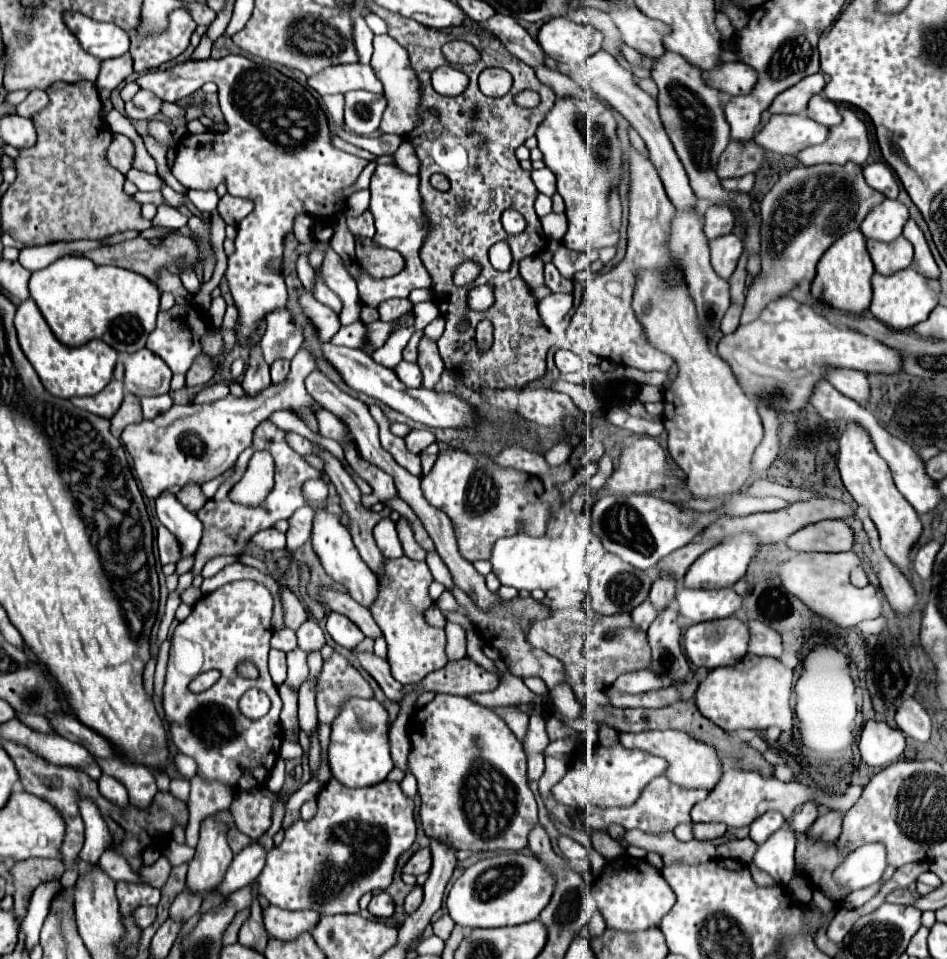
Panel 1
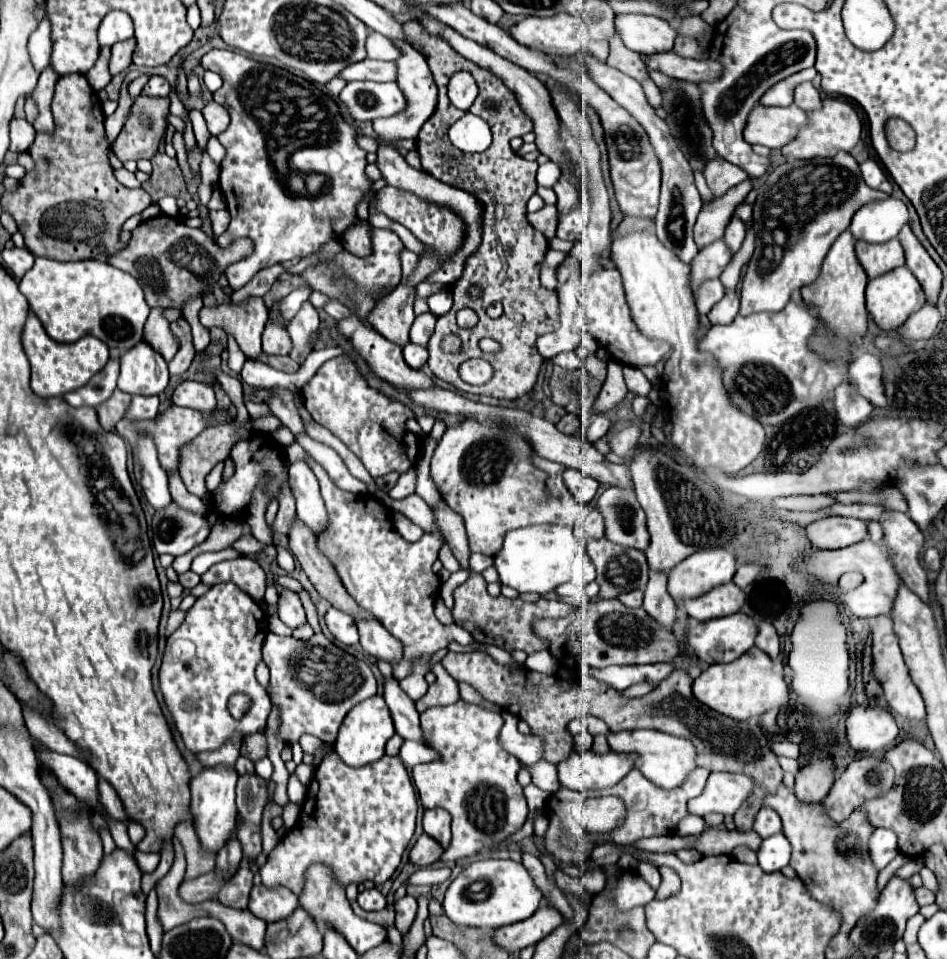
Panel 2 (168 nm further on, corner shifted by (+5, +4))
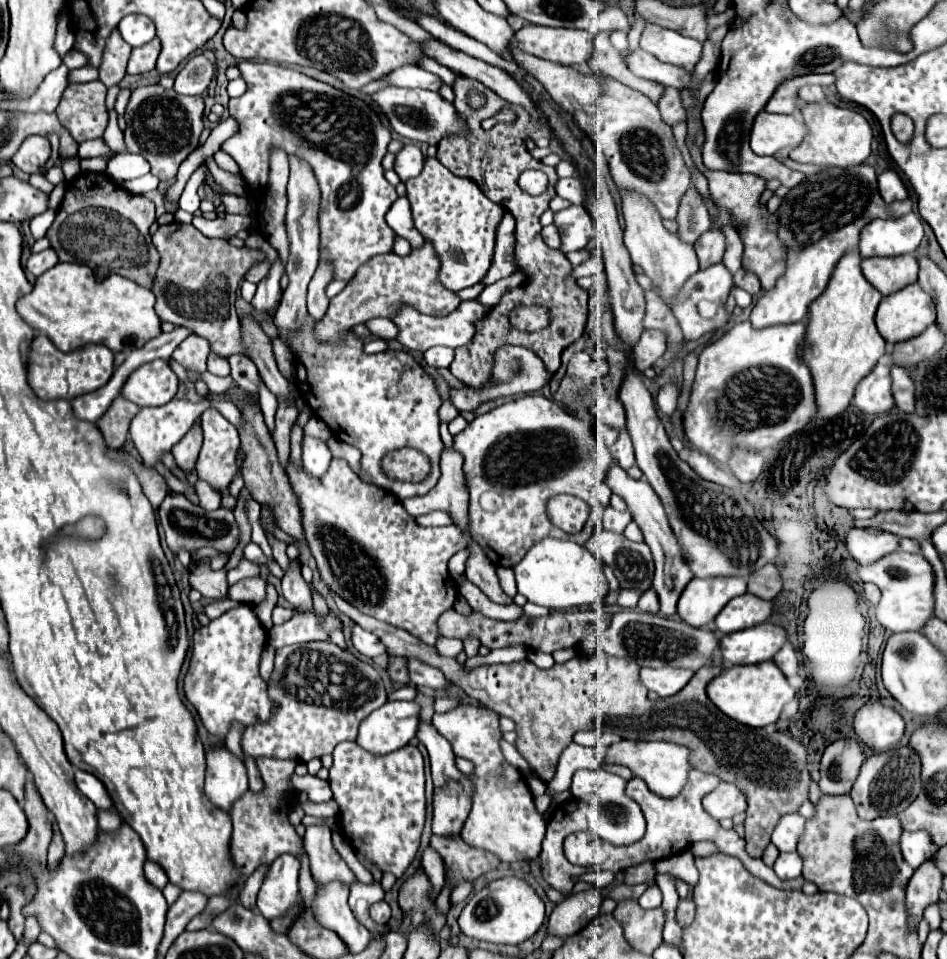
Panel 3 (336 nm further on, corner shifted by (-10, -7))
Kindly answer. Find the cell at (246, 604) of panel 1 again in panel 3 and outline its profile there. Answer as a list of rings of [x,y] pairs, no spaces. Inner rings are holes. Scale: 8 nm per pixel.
[[[248,604],[224,612],[220,618],[210,620],[208,626],[202,626],[194,632],[194,648],[190,668],[184,678],[184,692],[208,732],[216,734],[218,740],[224,740],[232,722],[252,726],[268,720],[272,714],[274,704],[268,698],[266,682],[258,672],[264,644],[266,630]]]

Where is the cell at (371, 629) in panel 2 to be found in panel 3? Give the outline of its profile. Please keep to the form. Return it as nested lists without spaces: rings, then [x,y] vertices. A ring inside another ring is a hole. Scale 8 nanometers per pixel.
[[[408,658],[408,672],[410,672],[410,680],[416,686],[424,686],[424,688],[432,688],[432,690],[448,690],[450,684],[446,682],[444,674],[428,664],[420,664],[416,658]]]

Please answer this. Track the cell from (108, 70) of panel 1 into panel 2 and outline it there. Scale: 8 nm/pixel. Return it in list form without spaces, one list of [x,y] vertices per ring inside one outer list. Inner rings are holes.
[[[127,39],[125,43],[117,43],[111,47],[111,57],[109,57],[109,73],[117,75],[131,65],[131,55],[135,49],[135,39]]]

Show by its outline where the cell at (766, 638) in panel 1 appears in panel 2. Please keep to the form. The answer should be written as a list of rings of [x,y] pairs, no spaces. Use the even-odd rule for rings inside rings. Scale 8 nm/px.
[[[761,621],[759,625],[757,625],[757,639],[755,639],[755,647],[759,647],[761,651],[765,651],[771,659],[775,659],[777,655],[779,655],[779,651],[781,651],[781,647],[779,647],[779,635],[777,635],[777,631],[775,631],[775,627],[771,625],[771,623],[767,623],[767,621]]]

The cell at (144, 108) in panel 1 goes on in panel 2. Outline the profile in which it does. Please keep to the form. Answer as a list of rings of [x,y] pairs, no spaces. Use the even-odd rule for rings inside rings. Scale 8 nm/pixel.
[[[155,75],[155,77],[151,77],[149,83],[143,87],[143,93],[149,95],[149,97],[167,97],[167,95],[169,95],[169,89],[171,89],[169,81],[167,81],[165,77]]]

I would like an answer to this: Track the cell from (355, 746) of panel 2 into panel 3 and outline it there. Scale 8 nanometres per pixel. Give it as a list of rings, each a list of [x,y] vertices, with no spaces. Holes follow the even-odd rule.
[[[414,700],[386,702],[360,724],[356,742],[368,752],[384,756],[406,746],[410,738],[414,738],[418,724],[420,706]]]

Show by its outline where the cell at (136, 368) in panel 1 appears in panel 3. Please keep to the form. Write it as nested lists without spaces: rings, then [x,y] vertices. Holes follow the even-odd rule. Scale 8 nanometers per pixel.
[[[152,360],[144,366],[138,366],[136,372],[124,382],[122,396],[132,400],[140,408],[162,406],[170,402],[178,392],[178,376],[172,372],[166,360]]]

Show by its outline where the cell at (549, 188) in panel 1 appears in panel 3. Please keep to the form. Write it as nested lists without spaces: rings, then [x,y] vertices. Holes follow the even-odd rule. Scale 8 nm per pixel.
[[[574,176],[574,178],[562,178],[562,180],[556,184],[556,192],[558,192],[562,198],[570,200],[572,204],[586,206],[586,190],[584,190],[584,186],[582,186],[582,182],[580,182],[578,176]]]

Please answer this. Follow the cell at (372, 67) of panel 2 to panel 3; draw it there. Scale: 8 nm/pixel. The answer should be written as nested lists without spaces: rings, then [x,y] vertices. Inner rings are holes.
[[[402,66],[400,70],[394,70],[394,74],[390,74],[384,80],[390,80],[394,86],[402,86],[402,88],[426,88],[434,92],[440,90],[444,84],[436,74],[420,66]]]

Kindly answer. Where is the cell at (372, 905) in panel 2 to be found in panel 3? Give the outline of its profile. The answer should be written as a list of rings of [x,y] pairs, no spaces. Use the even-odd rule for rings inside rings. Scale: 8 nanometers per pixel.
[[[382,900],[382,902],[376,902],[370,906],[370,918],[376,922],[376,924],[388,924],[390,920],[390,906]]]

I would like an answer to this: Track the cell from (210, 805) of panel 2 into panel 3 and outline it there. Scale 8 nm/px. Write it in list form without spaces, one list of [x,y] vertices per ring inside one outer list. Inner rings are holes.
[[[214,744],[206,752],[206,794],[214,806],[230,810],[232,802],[248,790],[246,766],[224,744]]]

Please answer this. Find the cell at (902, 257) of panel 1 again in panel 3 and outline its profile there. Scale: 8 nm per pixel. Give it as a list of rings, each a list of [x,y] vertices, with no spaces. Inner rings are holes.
[[[912,254],[896,258],[866,258],[860,262],[864,278],[882,294],[894,294],[918,280],[918,260]]]

